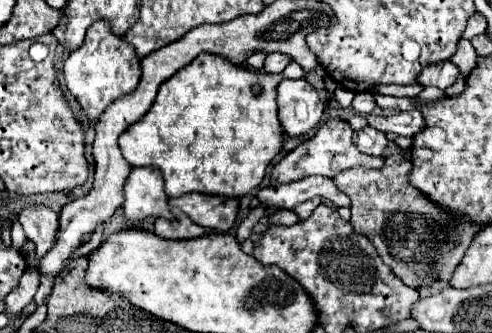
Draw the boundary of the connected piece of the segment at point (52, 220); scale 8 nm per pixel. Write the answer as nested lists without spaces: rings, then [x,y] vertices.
[[[42,204],[28,206],[20,214],[20,224],[24,226],[26,236],[36,244],[34,268],[38,270],[38,260],[46,256],[46,252],[54,246],[54,236],[58,232],[58,214]]]

